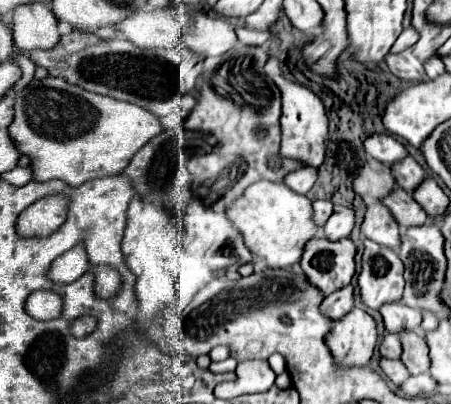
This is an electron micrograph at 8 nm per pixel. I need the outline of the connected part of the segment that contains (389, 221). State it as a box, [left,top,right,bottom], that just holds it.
[362,202,400,248]

